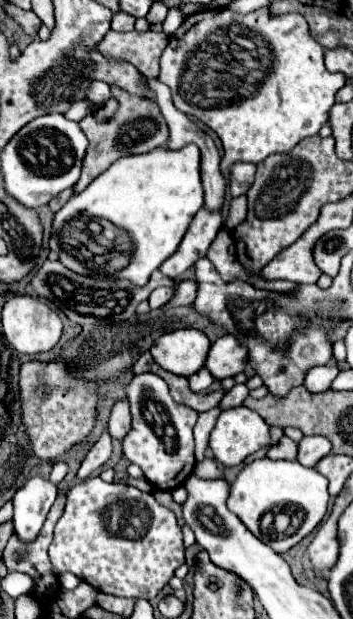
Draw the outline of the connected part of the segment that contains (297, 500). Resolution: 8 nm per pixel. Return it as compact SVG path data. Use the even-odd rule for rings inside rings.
M259 458L243 466L241 474L235 478L231 484L231 492L227 498L227 508L263 542L271 544L275 552L283 554L289 548L293 548L297 542L301 542L325 516L327 512L327 502L329 502L329 492L327 492L327 478L321 476L315 468L301 466L297 460L285 462L285 460L269 460L269 458ZM265 512L285 512L291 516L291 524L287 528L287 538L271 538L265 536L259 528L261 516Z

